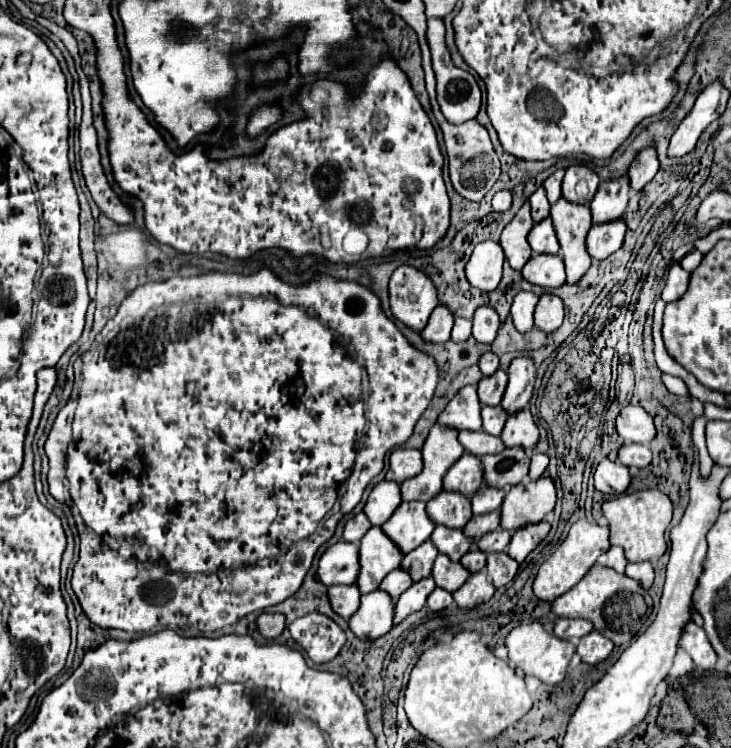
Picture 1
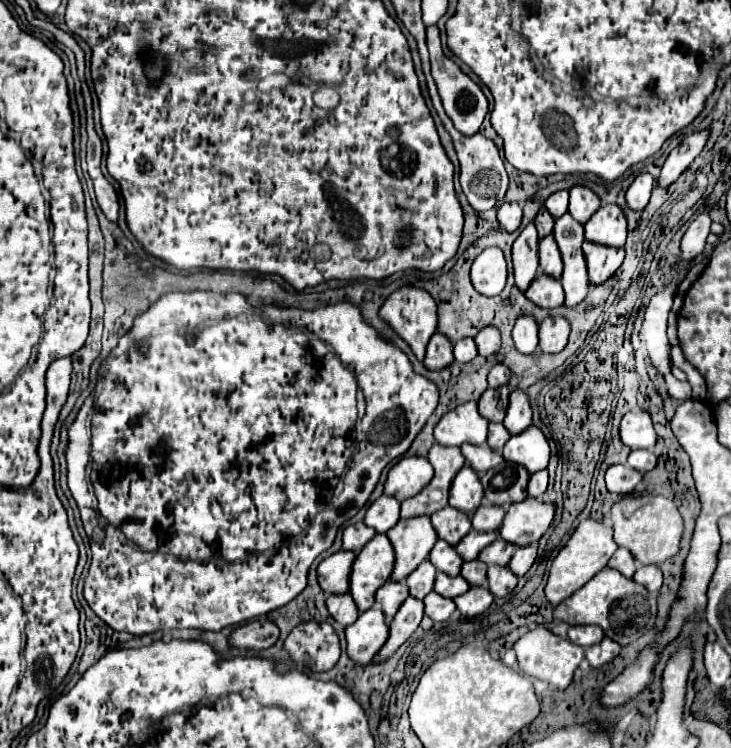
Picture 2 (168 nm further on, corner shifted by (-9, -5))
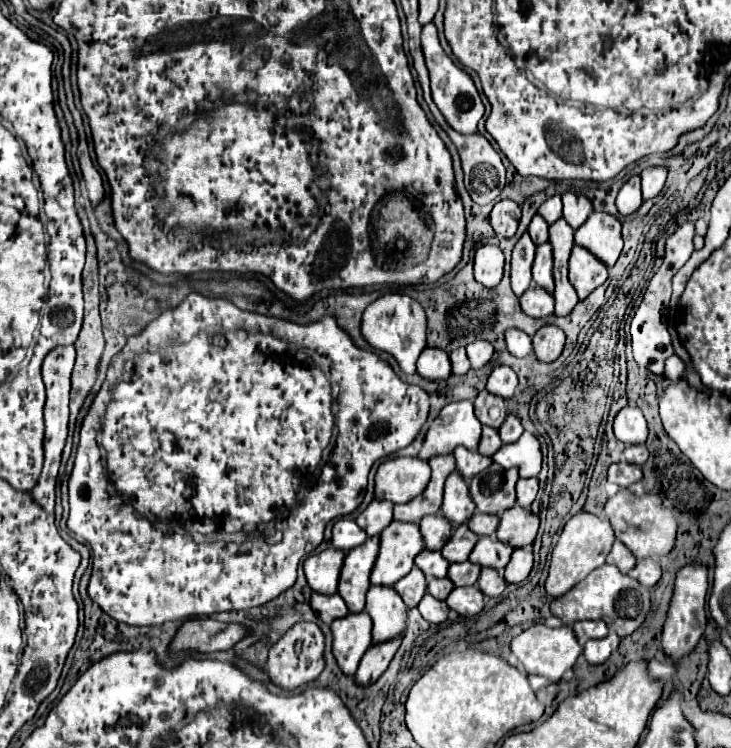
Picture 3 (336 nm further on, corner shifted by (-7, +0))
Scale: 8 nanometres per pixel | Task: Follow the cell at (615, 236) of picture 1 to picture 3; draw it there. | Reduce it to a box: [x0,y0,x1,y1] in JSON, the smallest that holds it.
[568,247,608,301]

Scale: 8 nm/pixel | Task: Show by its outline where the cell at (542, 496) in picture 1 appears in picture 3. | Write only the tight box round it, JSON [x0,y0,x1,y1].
[498,507,540,547]

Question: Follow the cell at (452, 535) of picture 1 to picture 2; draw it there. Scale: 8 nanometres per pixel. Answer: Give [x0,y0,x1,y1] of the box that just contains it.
[428,540,462,576]

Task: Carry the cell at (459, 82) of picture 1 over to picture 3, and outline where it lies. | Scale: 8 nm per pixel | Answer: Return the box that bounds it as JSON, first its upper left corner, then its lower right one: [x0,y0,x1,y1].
[422,23,484,135]

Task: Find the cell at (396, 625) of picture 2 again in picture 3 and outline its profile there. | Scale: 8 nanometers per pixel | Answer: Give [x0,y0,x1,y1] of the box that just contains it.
[354,639,402,687]

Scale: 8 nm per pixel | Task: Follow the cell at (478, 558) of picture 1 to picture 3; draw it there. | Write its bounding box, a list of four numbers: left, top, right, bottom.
[448,561,480,587]

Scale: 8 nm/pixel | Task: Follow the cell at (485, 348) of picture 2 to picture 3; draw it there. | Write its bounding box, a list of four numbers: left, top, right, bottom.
[466,339,494,369]

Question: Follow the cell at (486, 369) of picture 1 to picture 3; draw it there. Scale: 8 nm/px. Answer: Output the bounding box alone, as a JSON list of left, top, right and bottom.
[486,365,518,399]

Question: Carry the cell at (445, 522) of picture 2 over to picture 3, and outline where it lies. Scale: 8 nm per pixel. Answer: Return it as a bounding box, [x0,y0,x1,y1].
[418,513,452,551]

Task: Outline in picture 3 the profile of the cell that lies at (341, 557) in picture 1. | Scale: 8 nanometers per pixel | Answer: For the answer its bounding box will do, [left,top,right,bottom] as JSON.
[304,549,344,595]

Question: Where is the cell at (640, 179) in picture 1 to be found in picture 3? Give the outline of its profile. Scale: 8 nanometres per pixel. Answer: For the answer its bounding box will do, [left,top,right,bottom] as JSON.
[616,177,642,215]

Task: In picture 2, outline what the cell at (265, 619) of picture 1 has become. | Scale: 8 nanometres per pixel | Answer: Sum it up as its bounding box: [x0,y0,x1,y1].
[230,620,280,650]

